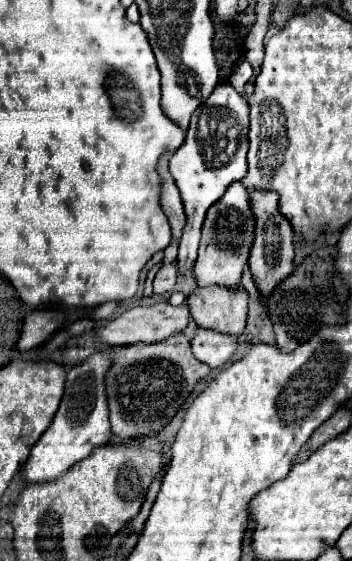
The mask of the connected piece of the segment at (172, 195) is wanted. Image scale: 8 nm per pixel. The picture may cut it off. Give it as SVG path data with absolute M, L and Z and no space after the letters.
M172 153L168 155L162 155L160 159L160 175L164 179L162 183L162 209L170 221L170 227L172 227L172 239L174 241L180 241L182 237L182 229L186 225L186 213L184 213L184 205L182 205L182 199L180 199L180 191L168 171L168 159L170 159Z

